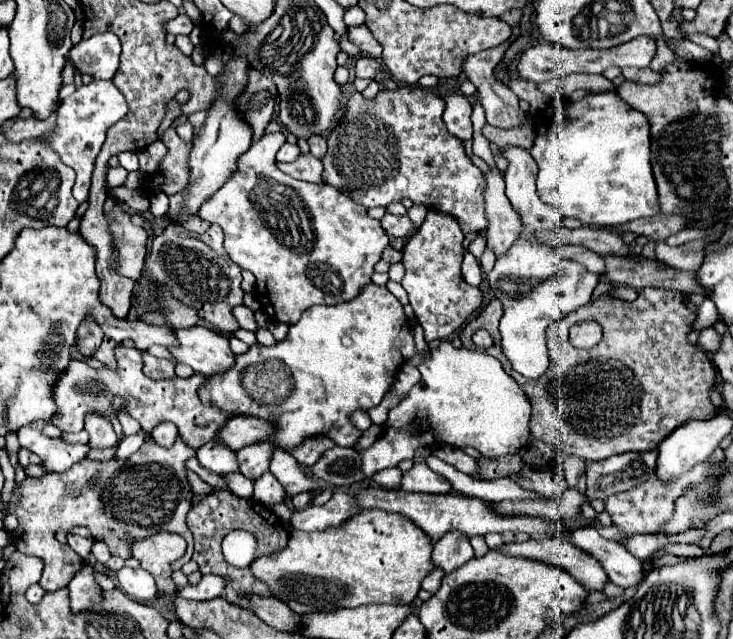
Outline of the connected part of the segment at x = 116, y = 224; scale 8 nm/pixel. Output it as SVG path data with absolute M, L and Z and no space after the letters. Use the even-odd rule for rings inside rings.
M115 208L111 214L105 214L109 228L119 250L119 274L139 280L143 260L147 256L147 232L139 226L133 226L129 214L121 208Z

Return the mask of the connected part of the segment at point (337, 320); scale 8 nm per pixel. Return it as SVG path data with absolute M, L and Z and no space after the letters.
M371 284L349 302L305 310L301 320L289 326L285 340L273 346L249 346L245 354L235 356L237 362L229 370L207 376L197 396L233 416L261 418L275 428L267 442L235 452L239 472L255 482L269 472L277 448L291 452L311 436L329 436L337 446L353 446L361 432L349 422L349 416L357 408L377 406L399 366L415 352L403 304L387 288Z

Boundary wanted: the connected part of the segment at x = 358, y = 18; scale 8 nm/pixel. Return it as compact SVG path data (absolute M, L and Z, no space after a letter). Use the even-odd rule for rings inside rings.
M353 6L345 12L345 24L347 26L359 26L359 24L363 24L363 20L365 20L365 12L359 6Z

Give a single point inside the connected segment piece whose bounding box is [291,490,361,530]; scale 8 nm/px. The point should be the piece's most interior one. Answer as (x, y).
(342, 506)

